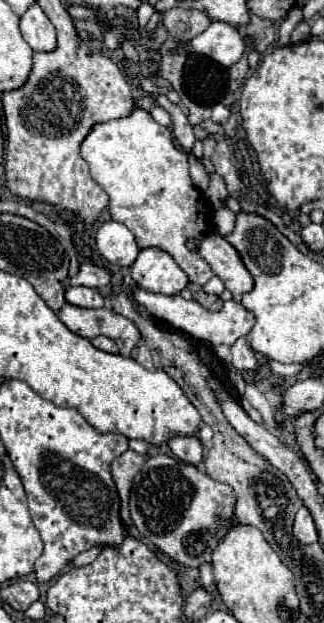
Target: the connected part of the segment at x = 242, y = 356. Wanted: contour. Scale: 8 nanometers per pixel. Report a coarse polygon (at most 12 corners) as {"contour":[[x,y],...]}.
{"contour":[[246,336],[232,346],[236,370],[258,372],[260,362]]}

